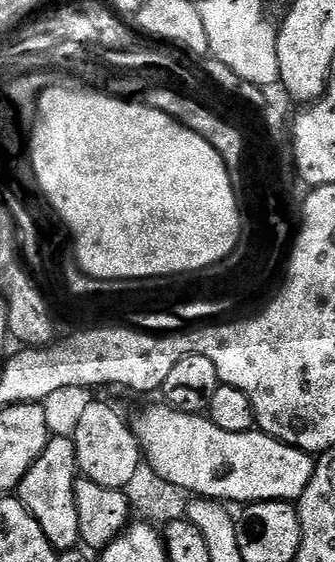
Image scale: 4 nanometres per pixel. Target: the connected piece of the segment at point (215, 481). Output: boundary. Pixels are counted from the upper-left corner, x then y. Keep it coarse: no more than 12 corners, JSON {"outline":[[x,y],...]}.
{"outline":[[149,406],[153,471],[220,503],[295,503],[312,454],[262,431]]}

